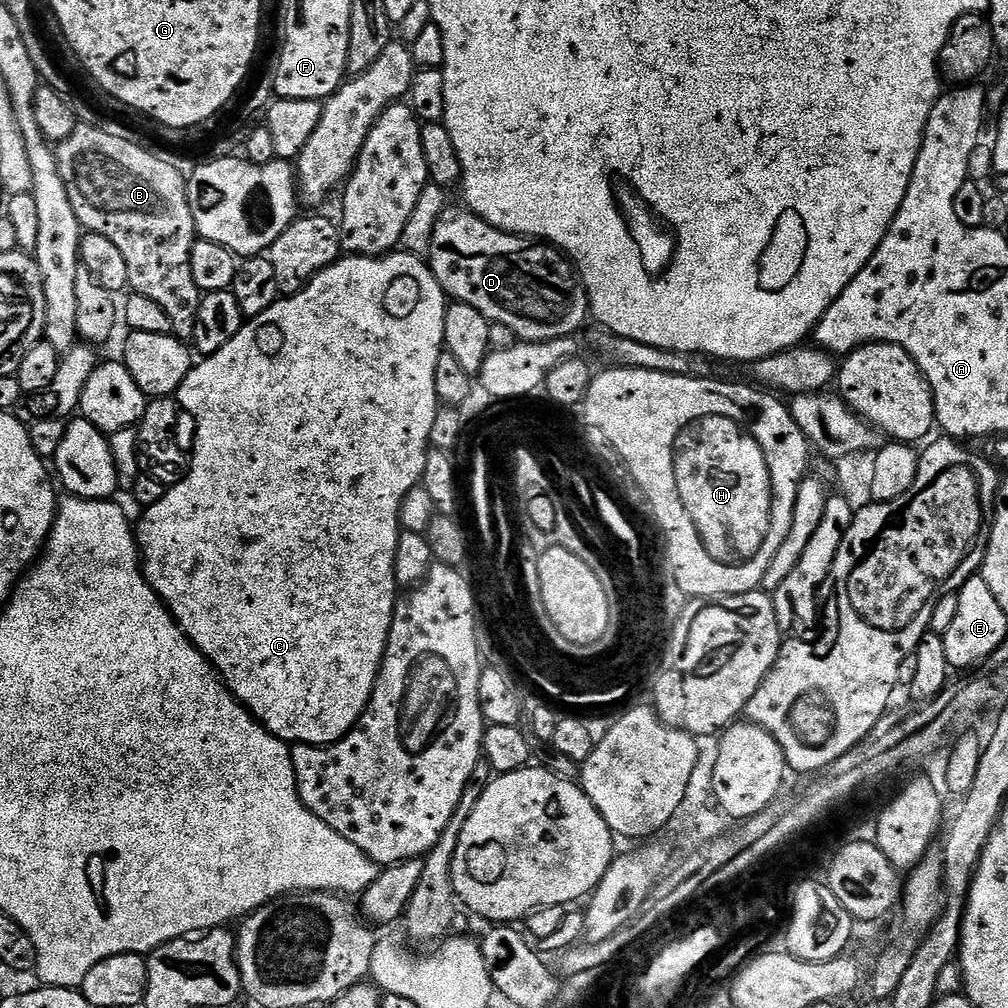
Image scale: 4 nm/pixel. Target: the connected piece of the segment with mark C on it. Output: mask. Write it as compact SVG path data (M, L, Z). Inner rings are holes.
M397 250L390 252L386 256L362 256L359 254L344 254L340 259L326 266L306 285L301 292L296 292L292 296L286 296L274 302L270 310L262 310L262 314L251 317L212 356L203 357L194 367L188 371L182 386L175 392L175 399L185 413L192 415L192 420L196 423L196 445L190 448L190 463L188 473L183 480L171 485L165 491L162 502L154 502L154 506L143 509L140 524L135 525L136 543L140 550L140 563L144 570L144 577L148 579L148 584L160 595L164 605L170 610L170 614L178 622L178 626L190 638L190 642L207 660L212 663L213 668L220 673L220 679L229 692L243 704L244 709L258 723L262 725L270 734L274 734L279 740L287 740L289 745L294 744L333 744L338 742L350 731L358 721L360 715L366 710L366 706L372 697L372 691L376 685L376 679L380 673L380 667L384 661L384 651L388 645L388 635L392 625L392 615L396 609L398 599L398 585L395 578L395 554L398 550L400 533L400 511L402 510L402 498L410 494L412 488L417 487L423 481L426 458L430 451L430 441L432 439L432 427L434 418L438 411L438 399L435 390L435 367L438 358L444 348L444 310L446 307L446 297L438 278L434 278L431 267L423 259L420 260L412 252Z

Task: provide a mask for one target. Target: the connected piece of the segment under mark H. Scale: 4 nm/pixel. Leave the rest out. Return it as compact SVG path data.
M704 415L688 423L679 432L673 448L676 493L682 498L686 512L695 523L696 533L710 558L720 565L739 567L758 554L758 549L769 533L772 483L765 455L758 442L733 419L725 415Z

